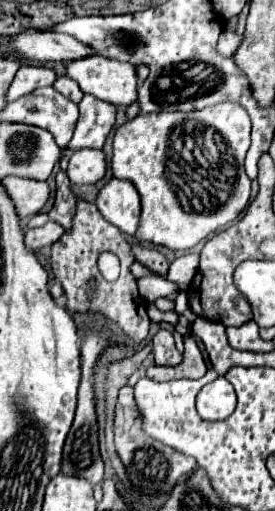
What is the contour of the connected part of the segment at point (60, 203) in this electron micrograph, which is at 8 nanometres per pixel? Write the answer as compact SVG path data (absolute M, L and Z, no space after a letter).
M65 171L57 173L57 197L55 197L55 205L49 211L49 217L57 223L63 223L63 227L71 229L71 219L75 215L75 207L77 207L77 197L71 191L71 183Z

